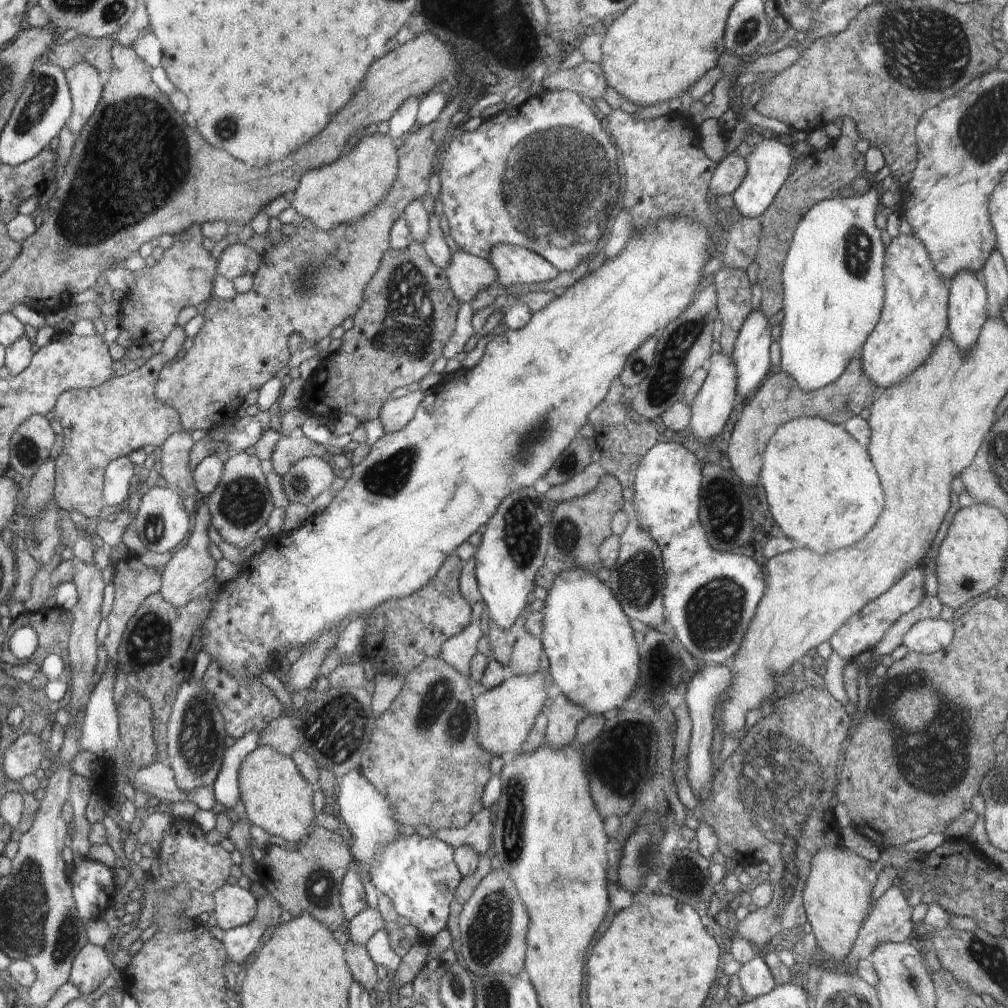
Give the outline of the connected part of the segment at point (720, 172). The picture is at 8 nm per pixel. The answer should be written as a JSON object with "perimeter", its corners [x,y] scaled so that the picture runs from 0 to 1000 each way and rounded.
{"perimeter":[[[727,150],[710,164],[703,183],[703,190],[713,196],[723,196],[734,185],[740,172],[739,157]]]}

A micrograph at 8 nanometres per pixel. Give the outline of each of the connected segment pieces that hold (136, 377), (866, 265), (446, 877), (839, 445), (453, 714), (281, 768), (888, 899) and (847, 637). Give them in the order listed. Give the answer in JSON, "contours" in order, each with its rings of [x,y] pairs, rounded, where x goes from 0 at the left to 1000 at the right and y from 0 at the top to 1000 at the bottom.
{"contours":[[[[175,323],[163,338],[157,351],[145,356],[143,362],[135,364],[129,369],[119,368],[117,373],[112,373],[105,380],[95,385],[71,386],[63,388],[59,393],[58,399],[51,410],[50,415],[56,416],[62,423],[63,443],[59,452],[55,455],[55,485],[53,488],[57,502],[67,509],[76,506],[83,510],[87,518],[99,514],[99,506],[103,500],[102,478],[105,474],[106,463],[114,455],[124,453],[132,446],[142,444],[146,440],[160,442],[174,429],[181,427],[181,417],[178,409],[170,403],[164,402],[154,392],[154,385],[157,383],[159,368],[168,360],[172,359],[179,346],[186,344],[188,336],[183,330],[183,325]]],[[[863,188],[860,191],[850,192],[845,195],[825,195],[811,200],[791,221],[791,225],[787,230],[786,242],[780,252],[777,260],[776,280],[772,286],[778,290],[772,290],[773,297],[776,300],[776,308],[778,309],[778,317],[774,321],[775,333],[772,337],[775,343],[775,367],[778,368],[786,379],[791,381],[796,387],[805,388],[819,383],[827,379],[839,367],[845,356],[853,356],[856,348],[857,340],[865,326],[872,318],[873,310],[875,310],[875,302],[878,296],[878,276],[877,276],[877,242],[873,235],[874,228],[869,225],[867,215],[873,209],[871,208],[871,200],[873,200],[873,192],[867,188]]],[[[417,828],[396,831],[376,844],[368,856],[368,875],[388,891],[395,908],[403,917],[414,919],[428,934],[442,921],[446,896],[459,869],[449,850],[449,841],[433,830]]],[[[812,414],[776,421],[757,448],[756,480],[776,528],[812,550],[843,542],[867,522],[877,506],[869,464],[850,437],[836,424]]],[[[425,652],[414,656],[414,659],[402,671],[401,679],[397,684],[397,688],[389,695],[387,702],[372,714],[372,723],[370,724],[367,736],[359,749],[359,756],[356,758],[356,766],[359,767],[379,788],[385,791],[385,794],[391,800],[394,814],[403,819],[425,819],[430,823],[437,821],[458,821],[461,820],[467,812],[478,803],[477,790],[480,781],[488,770],[485,764],[485,756],[488,749],[482,746],[477,739],[473,737],[473,710],[470,704],[471,687],[468,686],[467,679],[461,671],[454,667],[449,661],[442,659],[438,652]]],[[[266,739],[254,741],[240,755],[237,783],[246,813],[266,827],[278,829],[289,838],[292,835],[297,837],[298,831],[309,824],[308,815],[313,812],[310,804],[310,782],[298,768],[289,750]]],[[[889,877],[882,880],[877,887],[871,892],[865,901],[865,906],[861,909],[859,916],[854,919],[849,935],[846,937],[844,947],[840,951],[830,953],[825,947],[819,943],[813,943],[814,964],[823,963],[826,965],[847,967],[850,964],[850,954],[852,952],[864,952],[867,941],[872,935],[885,934],[890,936],[897,936],[898,933],[908,923],[905,913],[905,900],[901,898],[901,882],[889,880]]],[[[914,562],[902,565],[886,582],[876,587],[872,592],[860,597],[849,609],[843,611],[835,621],[822,633],[827,646],[837,654],[847,655],[855,646],[865,645],[873,637],[878,627],[897,608],[903,607],[919,588],[917,587],[917,574]]]]}

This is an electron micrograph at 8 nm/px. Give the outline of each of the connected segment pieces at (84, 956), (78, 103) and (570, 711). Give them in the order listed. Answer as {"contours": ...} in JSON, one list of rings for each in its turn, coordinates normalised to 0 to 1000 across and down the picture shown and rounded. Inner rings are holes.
{"contours":[[[[85,936],[73,949],[68,973],[78,980],[81,990],[87,990],[109,966],[113,966],[113,957],[101,939]]],[[[87,63],[74,63],[70,68],[65,69],[70,98],[73,100],[73,109],[65,123],[75,135],[83,127],[99,101],[102,84],[97,78],[97,72]]],[[[556,688],[547,692],[542,700],[543,721],[540,738],[549,743],[571,734],[572,718],[583,709],[576,700],[569,698]]]]}

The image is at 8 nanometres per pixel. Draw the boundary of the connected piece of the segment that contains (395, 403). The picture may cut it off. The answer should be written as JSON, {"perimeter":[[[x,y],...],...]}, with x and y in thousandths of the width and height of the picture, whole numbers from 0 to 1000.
{"perimeter":[[[406,389],[397,395],[387,395],[381,401],[376,413],[382,430],[390,430],[401,425],[410,415],[422,389]]]}

